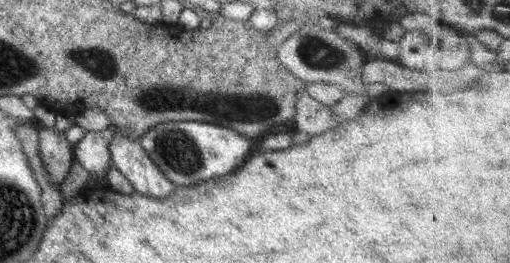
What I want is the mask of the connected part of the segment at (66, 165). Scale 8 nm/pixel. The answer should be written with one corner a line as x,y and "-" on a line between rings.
39,127
37,137
41,161
48,173
50,184
58,186
74,161
71,157
71,145
65,140
63,133
53,127

